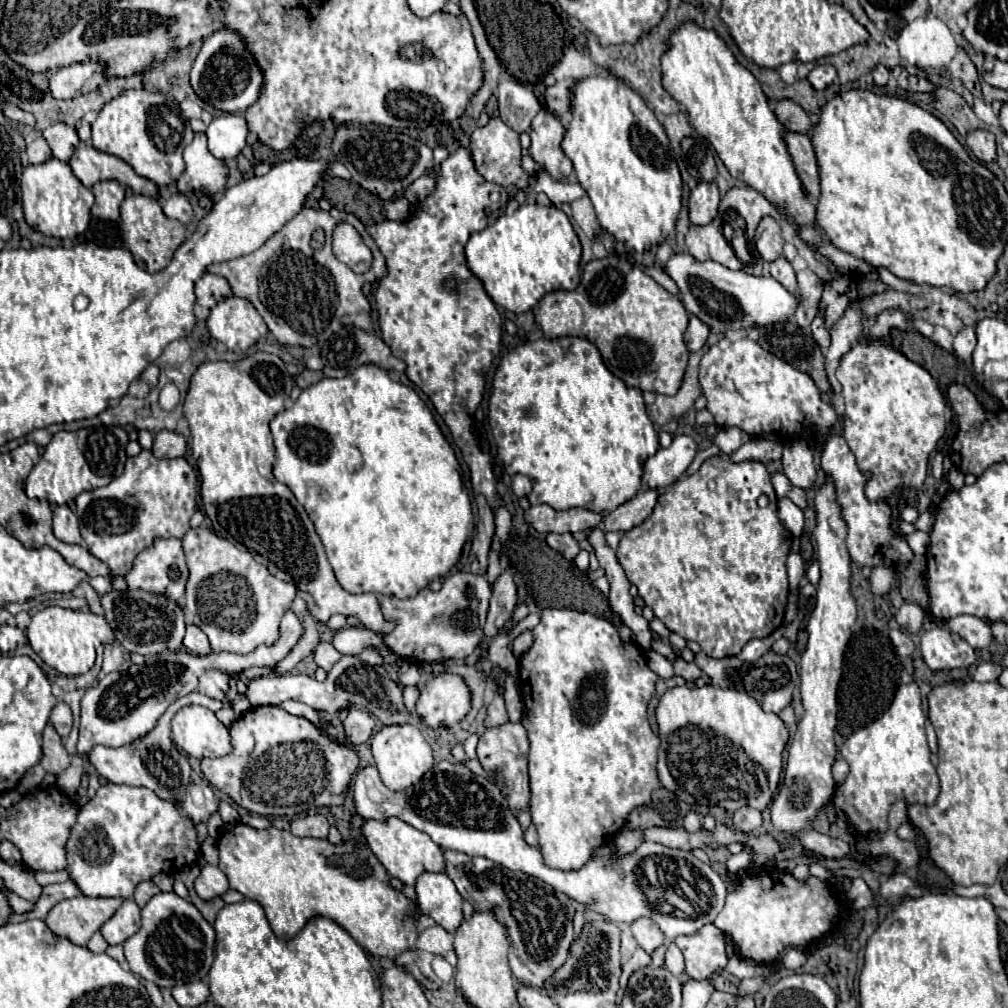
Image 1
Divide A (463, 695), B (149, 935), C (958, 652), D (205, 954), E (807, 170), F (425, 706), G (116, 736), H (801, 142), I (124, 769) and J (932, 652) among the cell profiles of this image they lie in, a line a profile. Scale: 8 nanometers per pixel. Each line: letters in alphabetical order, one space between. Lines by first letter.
A F
B D
C J
E H
G
I

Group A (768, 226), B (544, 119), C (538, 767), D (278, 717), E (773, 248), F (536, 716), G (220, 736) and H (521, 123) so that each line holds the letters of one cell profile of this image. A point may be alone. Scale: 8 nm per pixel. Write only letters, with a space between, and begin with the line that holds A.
A E
B
C F
D
G
H

